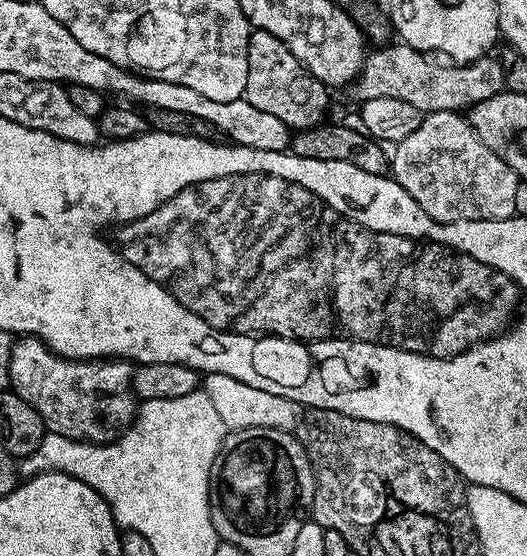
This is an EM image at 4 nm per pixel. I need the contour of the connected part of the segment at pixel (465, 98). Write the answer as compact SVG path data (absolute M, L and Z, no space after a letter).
M381 45L373 54L371 51L365 57L359 74L346 86L346 92L356 104L389 98L402 100L402 104L411 104L424 114L443 110L464 112L482 100L490 100L490 96L505 93L499 57L485 56L473 62L457 64L431 52L416 50L413 46L392 45Z

